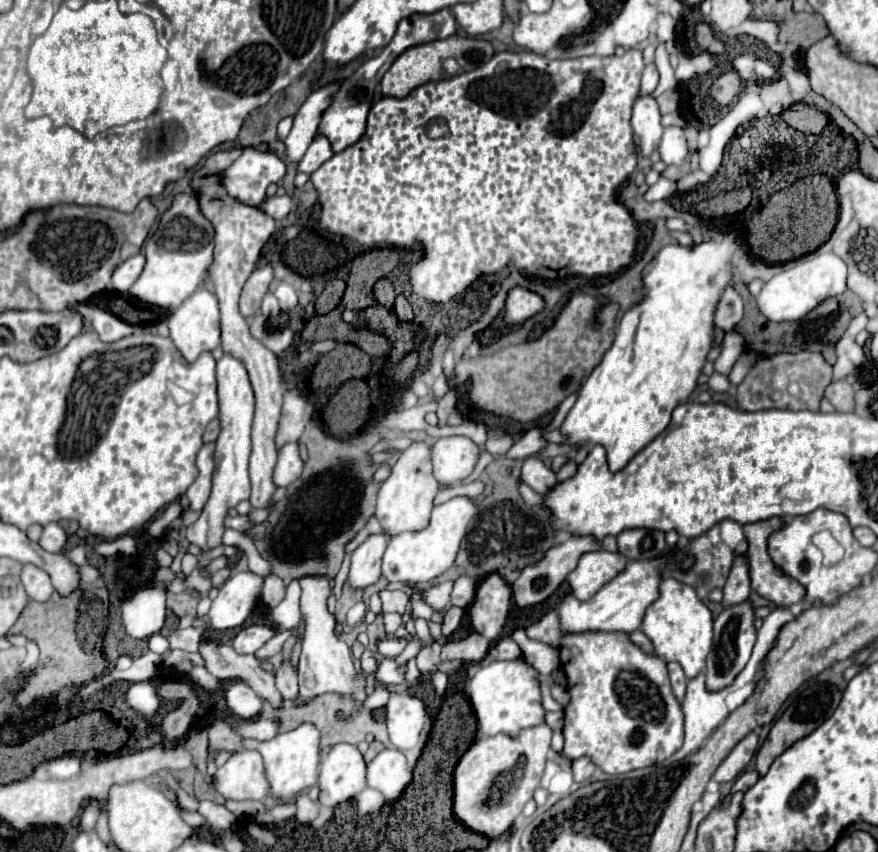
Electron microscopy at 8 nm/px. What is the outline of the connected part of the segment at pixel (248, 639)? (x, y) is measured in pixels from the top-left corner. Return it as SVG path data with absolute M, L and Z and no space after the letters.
M249 625L237 633L237 637L231 641L231 647L235 653L255 653L267 639L271 639L277 631L267 625Z

